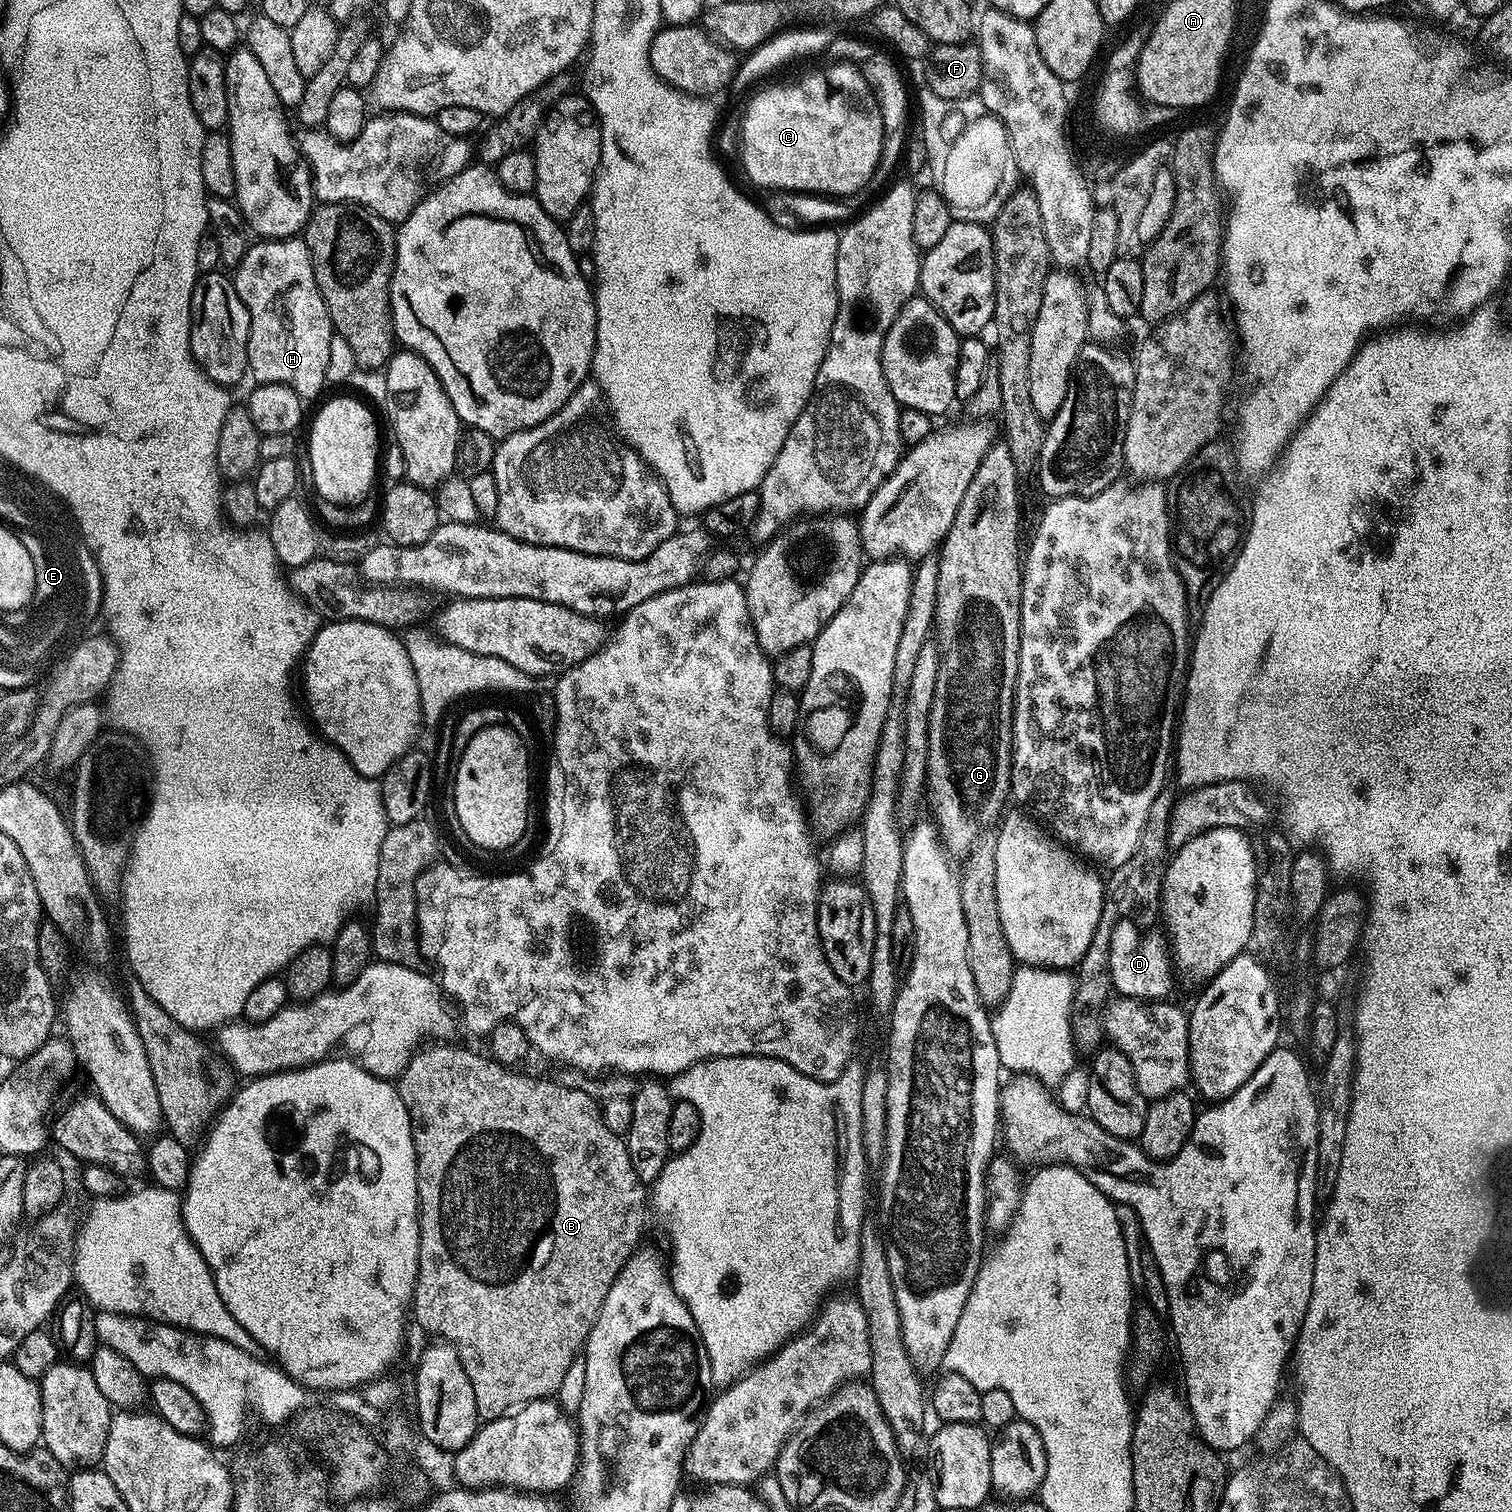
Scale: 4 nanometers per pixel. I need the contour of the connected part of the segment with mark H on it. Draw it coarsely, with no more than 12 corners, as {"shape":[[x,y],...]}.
{"shape":[[302,238],[234,269],[256,384],[326,388],[328,306]]}

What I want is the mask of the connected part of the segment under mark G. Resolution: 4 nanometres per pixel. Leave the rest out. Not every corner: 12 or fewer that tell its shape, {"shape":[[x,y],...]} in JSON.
{"shape":[[982,458],[939,549],[927,789],[949,851],[1005,811],[1020,480]]}

